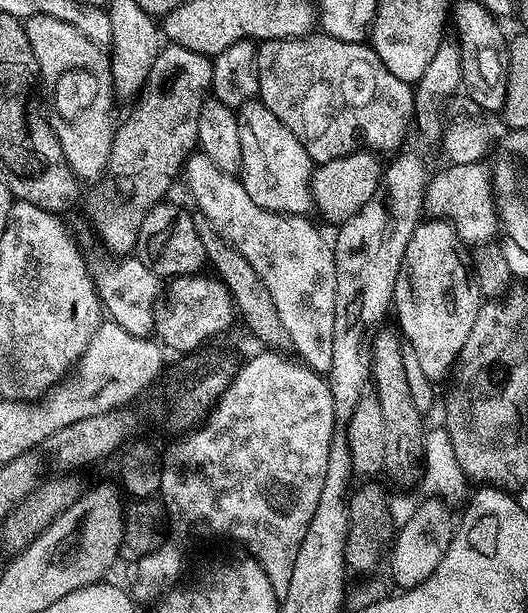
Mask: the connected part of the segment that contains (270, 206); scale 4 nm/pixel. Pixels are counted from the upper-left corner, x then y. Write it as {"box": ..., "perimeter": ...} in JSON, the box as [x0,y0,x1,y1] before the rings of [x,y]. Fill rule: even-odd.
{"box":[239,99,315,214],"perimeter":[[[260,99],[247,101],[239,110],[239,119],[239,142],[243,146],[239,179],[247,194],[251,194],[251,202],[263,206],[263,210],[282,214],[308,213],[307,210],[314,207],[312,182],[315,165],[299,146],[295,134],[291,134]]]}

